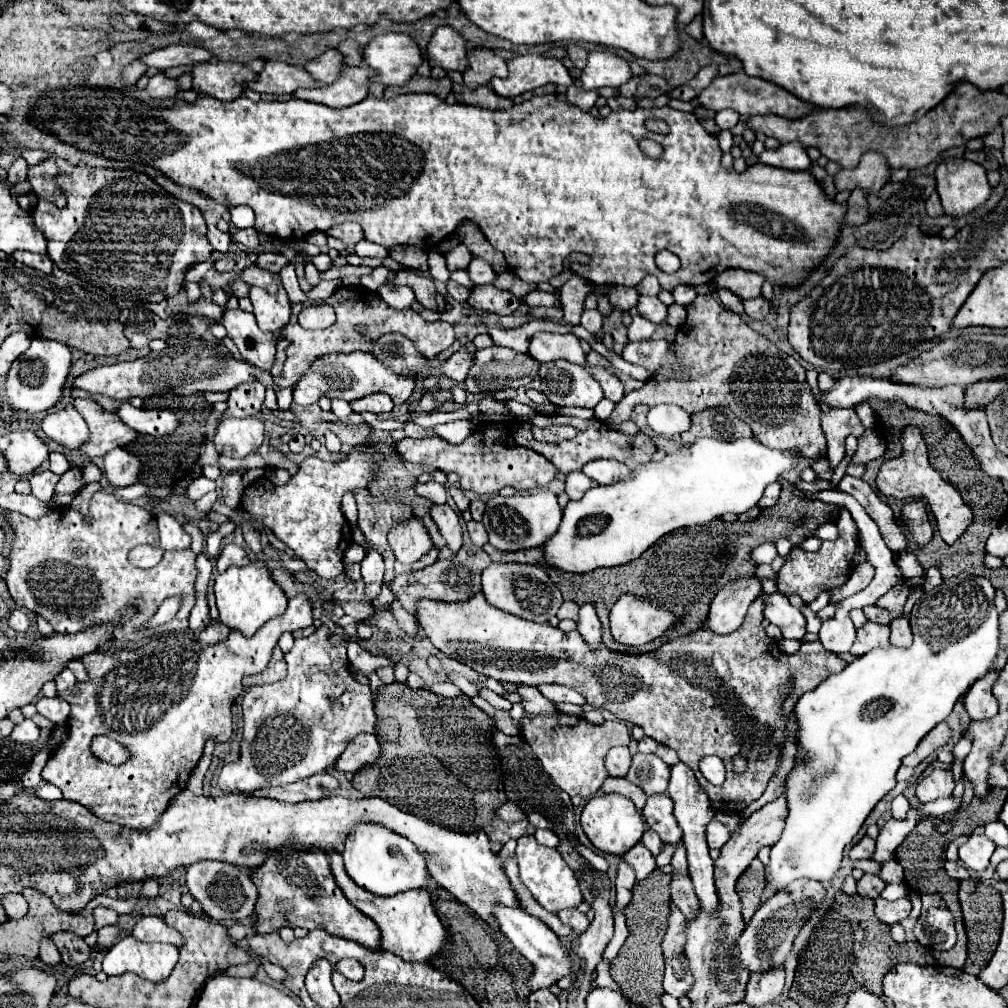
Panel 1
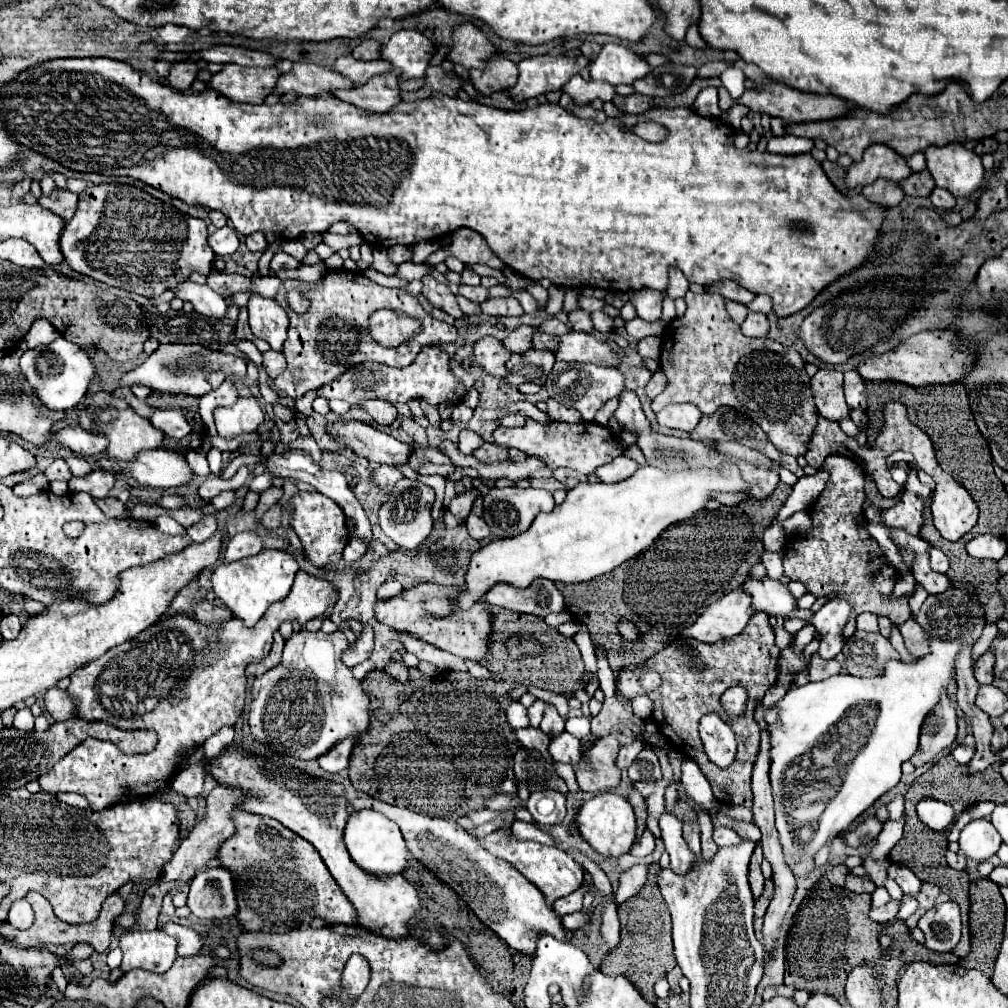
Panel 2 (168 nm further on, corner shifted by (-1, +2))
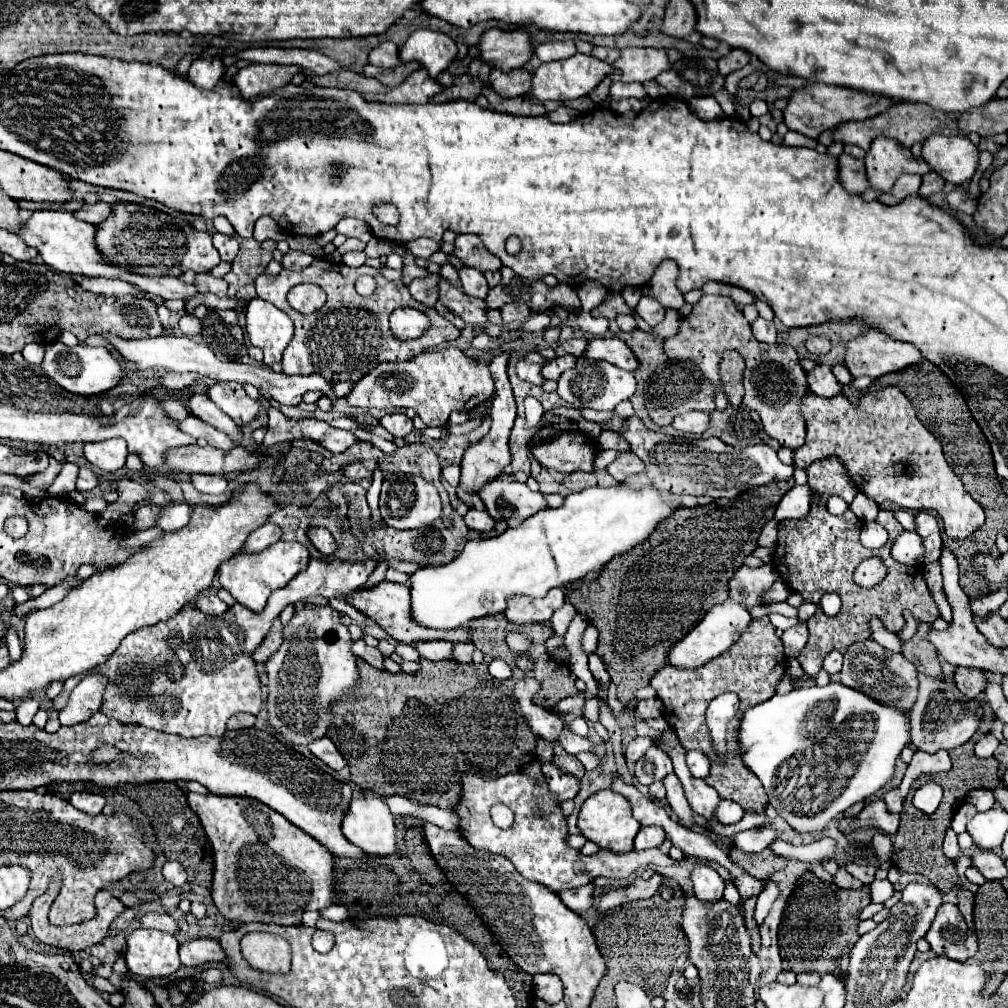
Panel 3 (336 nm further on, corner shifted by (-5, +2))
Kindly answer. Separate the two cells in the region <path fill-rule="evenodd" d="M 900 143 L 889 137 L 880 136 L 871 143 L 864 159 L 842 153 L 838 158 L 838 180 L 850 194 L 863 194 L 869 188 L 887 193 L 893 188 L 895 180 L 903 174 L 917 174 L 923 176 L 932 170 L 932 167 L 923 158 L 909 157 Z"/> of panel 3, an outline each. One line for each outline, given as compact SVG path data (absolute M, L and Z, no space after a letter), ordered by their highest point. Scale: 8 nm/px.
M880 136L871 143L864 157L866 177L871 189L887 193L903 174L923 176L932 167L923 158L909 157L900 143Z
M842 153L838 158L838 180L850 194L863 194L870 188L865 170L864 159Z

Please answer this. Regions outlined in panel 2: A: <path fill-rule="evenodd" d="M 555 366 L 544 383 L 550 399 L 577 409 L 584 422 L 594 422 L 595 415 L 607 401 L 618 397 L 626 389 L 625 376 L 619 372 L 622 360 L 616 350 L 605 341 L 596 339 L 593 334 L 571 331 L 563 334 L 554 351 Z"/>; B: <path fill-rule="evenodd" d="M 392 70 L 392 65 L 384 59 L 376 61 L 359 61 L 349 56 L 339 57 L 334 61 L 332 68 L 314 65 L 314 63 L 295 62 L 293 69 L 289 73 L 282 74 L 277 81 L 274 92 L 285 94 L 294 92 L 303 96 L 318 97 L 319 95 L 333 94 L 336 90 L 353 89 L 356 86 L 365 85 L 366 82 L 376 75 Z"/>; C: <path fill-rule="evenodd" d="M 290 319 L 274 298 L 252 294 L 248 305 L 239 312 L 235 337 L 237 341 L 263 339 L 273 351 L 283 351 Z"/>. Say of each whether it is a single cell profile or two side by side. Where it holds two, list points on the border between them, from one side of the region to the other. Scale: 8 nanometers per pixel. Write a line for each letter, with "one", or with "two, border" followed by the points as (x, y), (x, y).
A: two, border (556, 361), (584, 361), (603, 366), (615, 366), (617, 368)
B: two, border (331, 68), (346, 76), (355, 86)
C: two, border (246, 307), (247, 322), (254, 337)

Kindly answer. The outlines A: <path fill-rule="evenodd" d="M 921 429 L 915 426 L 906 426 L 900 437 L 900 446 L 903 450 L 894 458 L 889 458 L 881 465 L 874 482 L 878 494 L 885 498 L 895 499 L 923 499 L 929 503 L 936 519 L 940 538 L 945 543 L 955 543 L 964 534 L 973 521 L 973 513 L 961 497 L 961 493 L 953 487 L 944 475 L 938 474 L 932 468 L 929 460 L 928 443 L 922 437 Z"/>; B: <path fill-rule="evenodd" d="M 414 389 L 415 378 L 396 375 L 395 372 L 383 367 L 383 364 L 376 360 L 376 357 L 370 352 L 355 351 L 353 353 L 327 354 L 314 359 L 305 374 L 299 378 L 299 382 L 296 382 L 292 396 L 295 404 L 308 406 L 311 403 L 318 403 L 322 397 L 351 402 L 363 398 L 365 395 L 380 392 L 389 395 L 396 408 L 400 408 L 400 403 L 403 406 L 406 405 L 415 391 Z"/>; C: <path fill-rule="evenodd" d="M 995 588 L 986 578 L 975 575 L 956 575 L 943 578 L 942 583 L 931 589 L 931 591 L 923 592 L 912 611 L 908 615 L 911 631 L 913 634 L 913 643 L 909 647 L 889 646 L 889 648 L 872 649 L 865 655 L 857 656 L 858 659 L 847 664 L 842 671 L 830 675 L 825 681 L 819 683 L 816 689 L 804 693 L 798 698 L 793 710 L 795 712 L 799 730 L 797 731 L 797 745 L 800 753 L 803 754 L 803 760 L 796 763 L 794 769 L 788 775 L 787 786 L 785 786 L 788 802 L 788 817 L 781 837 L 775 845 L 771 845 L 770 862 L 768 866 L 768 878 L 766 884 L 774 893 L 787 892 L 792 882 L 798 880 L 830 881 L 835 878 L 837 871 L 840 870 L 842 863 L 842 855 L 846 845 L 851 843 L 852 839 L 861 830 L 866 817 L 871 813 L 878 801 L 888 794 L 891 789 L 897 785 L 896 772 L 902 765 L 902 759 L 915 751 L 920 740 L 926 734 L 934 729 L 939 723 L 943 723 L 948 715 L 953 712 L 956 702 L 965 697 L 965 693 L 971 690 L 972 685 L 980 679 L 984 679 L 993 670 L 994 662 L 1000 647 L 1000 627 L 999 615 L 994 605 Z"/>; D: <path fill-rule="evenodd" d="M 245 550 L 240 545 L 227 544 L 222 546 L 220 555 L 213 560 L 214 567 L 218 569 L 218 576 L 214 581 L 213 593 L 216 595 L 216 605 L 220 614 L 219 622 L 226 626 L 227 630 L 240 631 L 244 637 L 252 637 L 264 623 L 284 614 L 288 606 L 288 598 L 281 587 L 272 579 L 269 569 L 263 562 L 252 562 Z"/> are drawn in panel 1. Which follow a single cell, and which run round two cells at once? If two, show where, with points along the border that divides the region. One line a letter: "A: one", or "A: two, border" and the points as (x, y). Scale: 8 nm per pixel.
A: one
B: one
C: one
D: two, border (250, 563), (243, 566), (231, 565), (220, 573)

